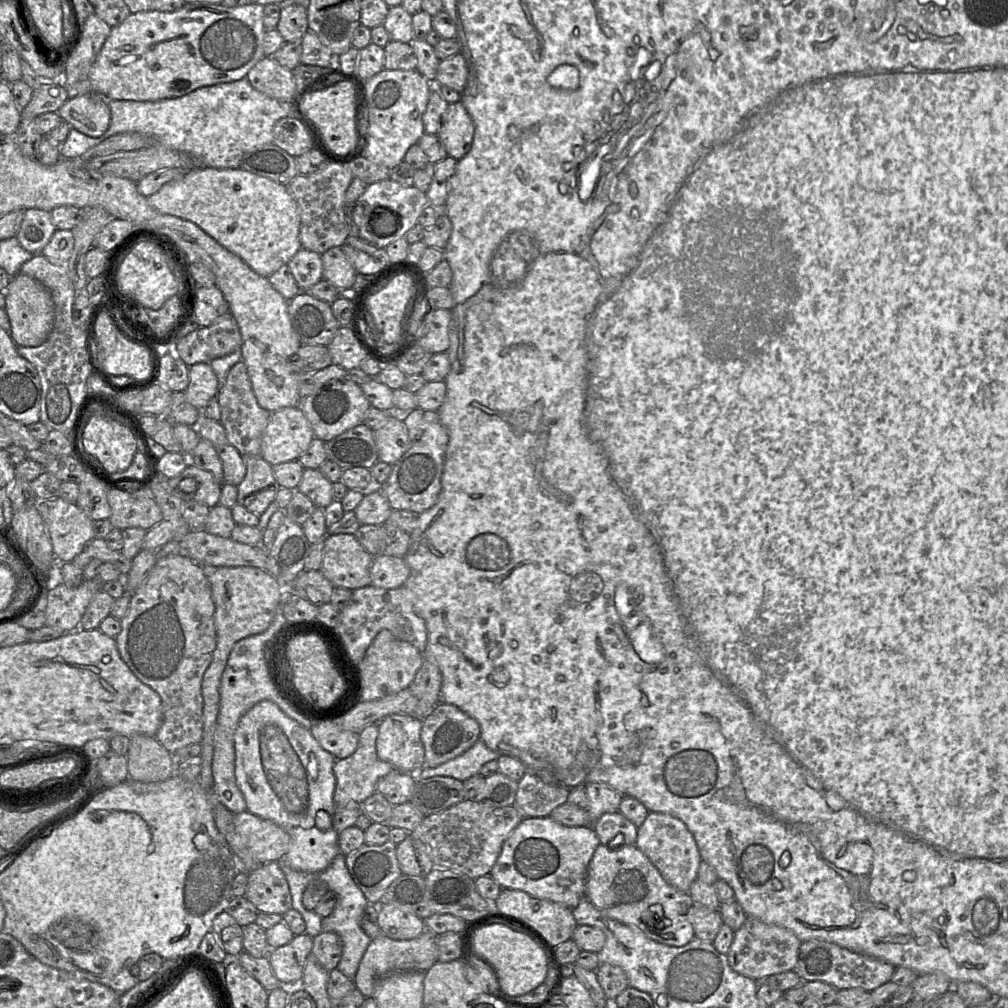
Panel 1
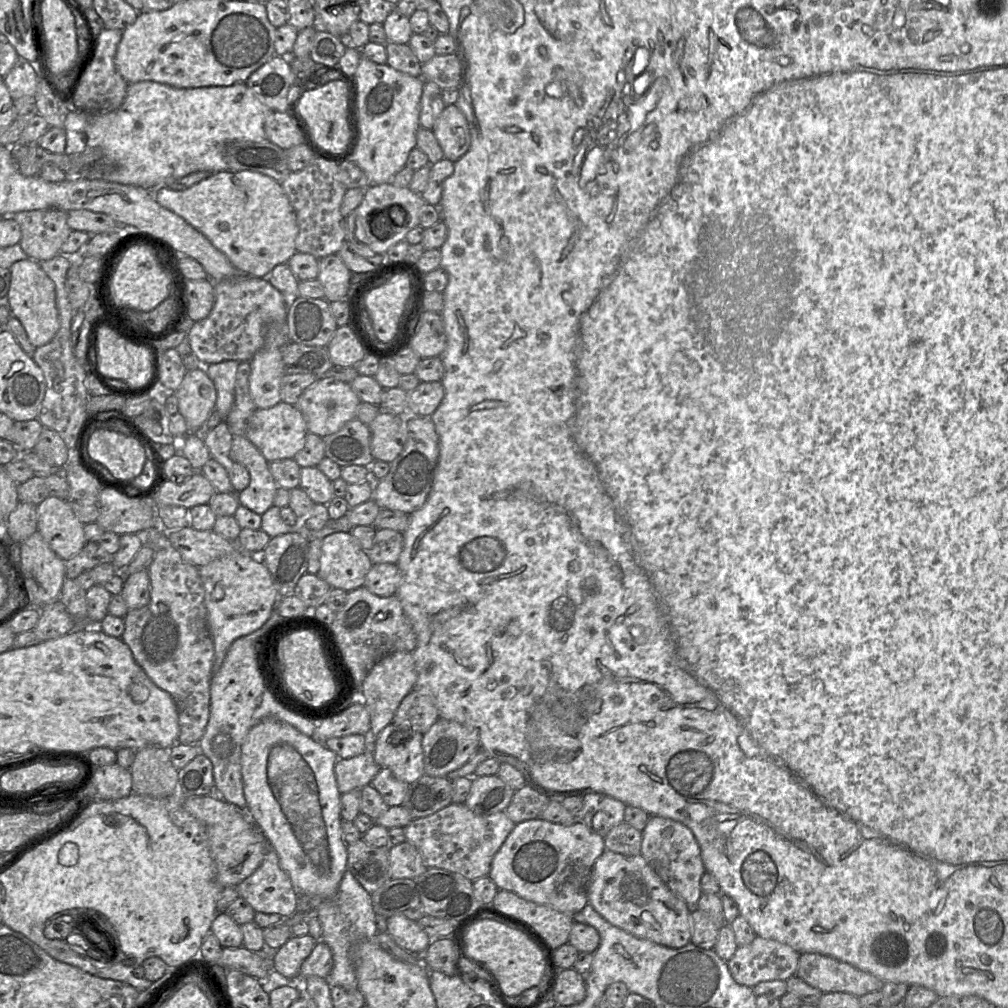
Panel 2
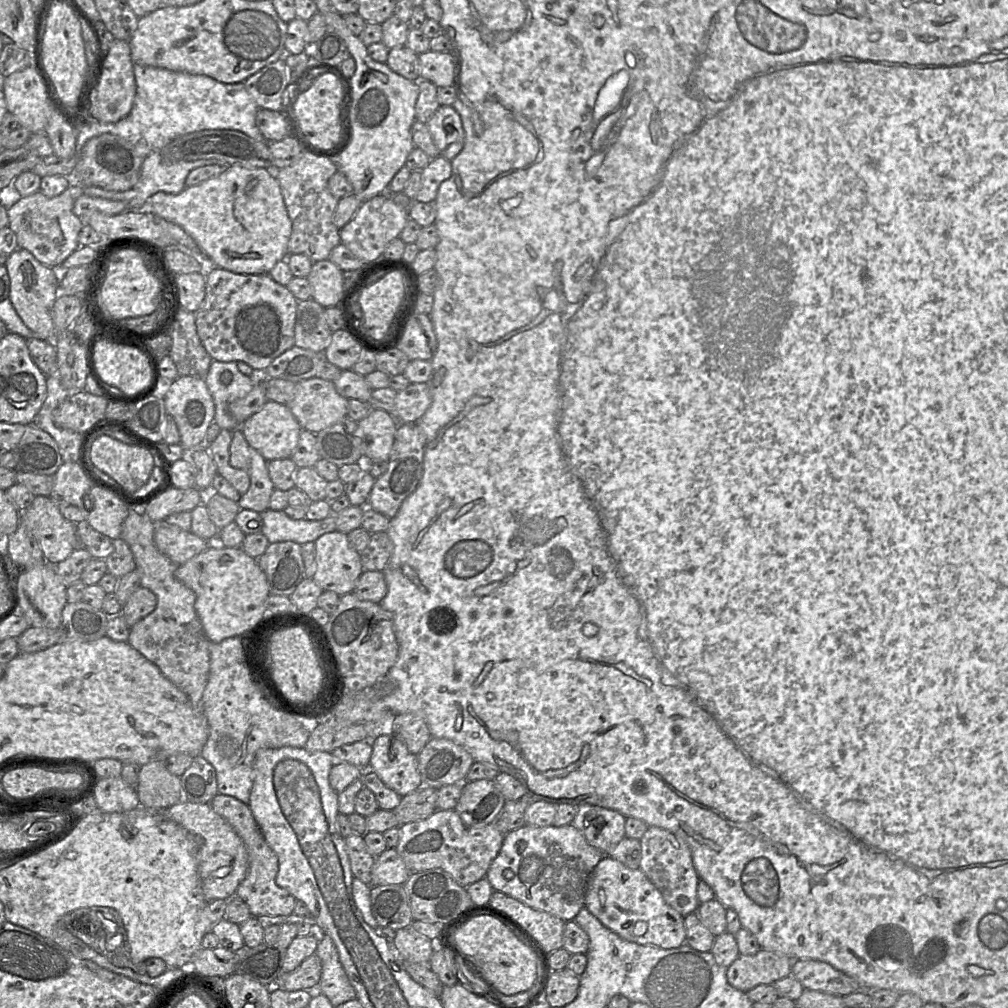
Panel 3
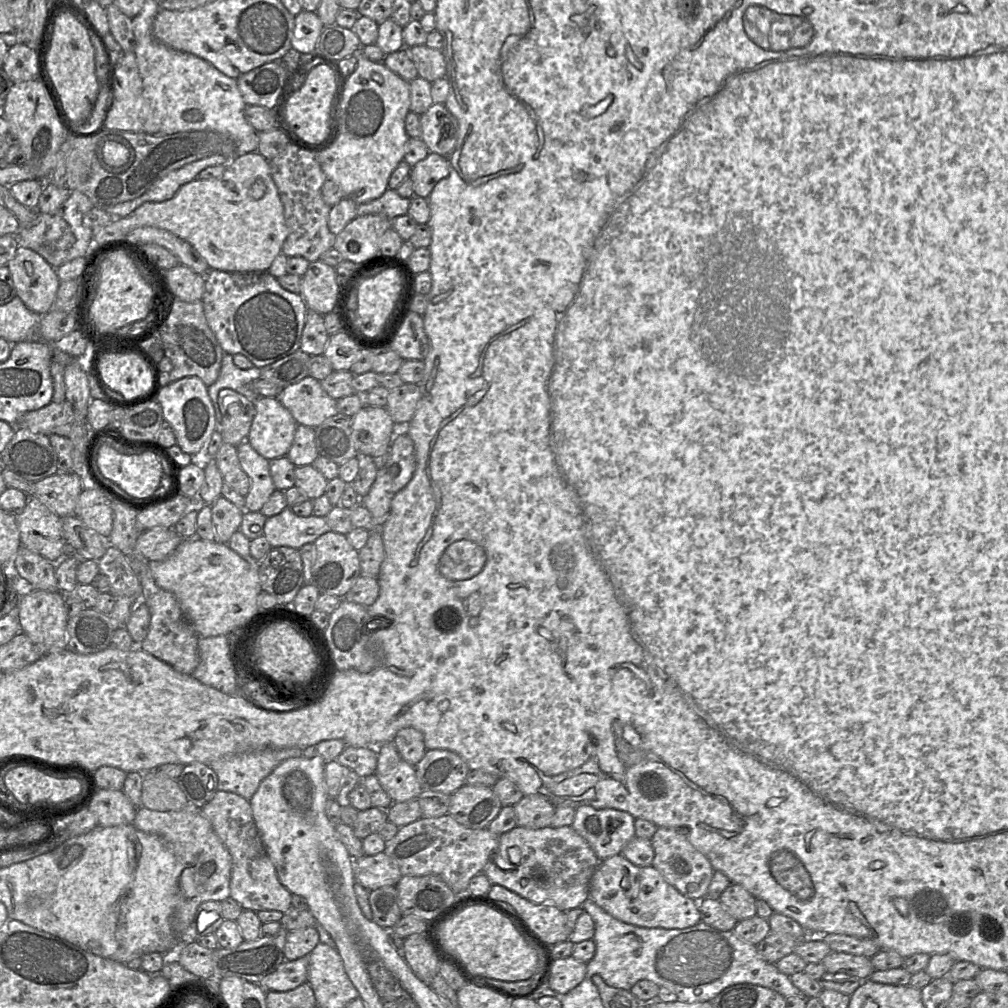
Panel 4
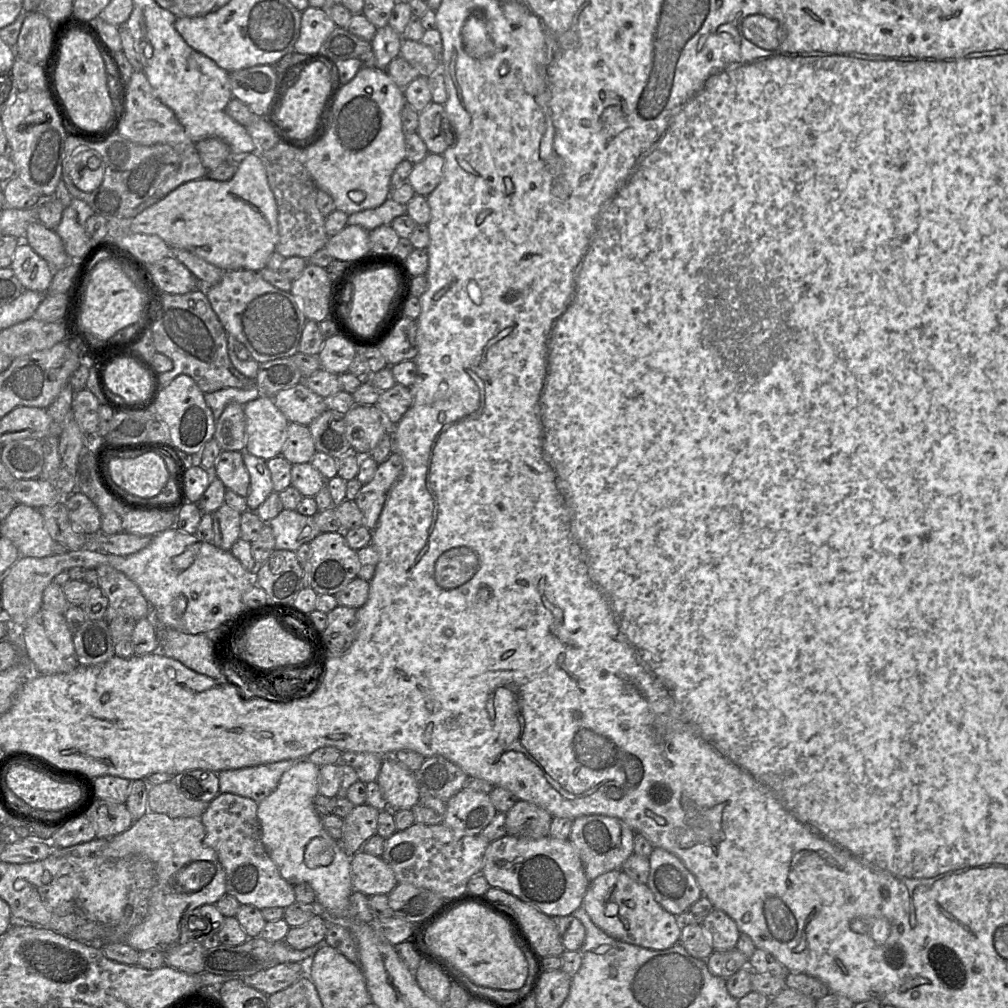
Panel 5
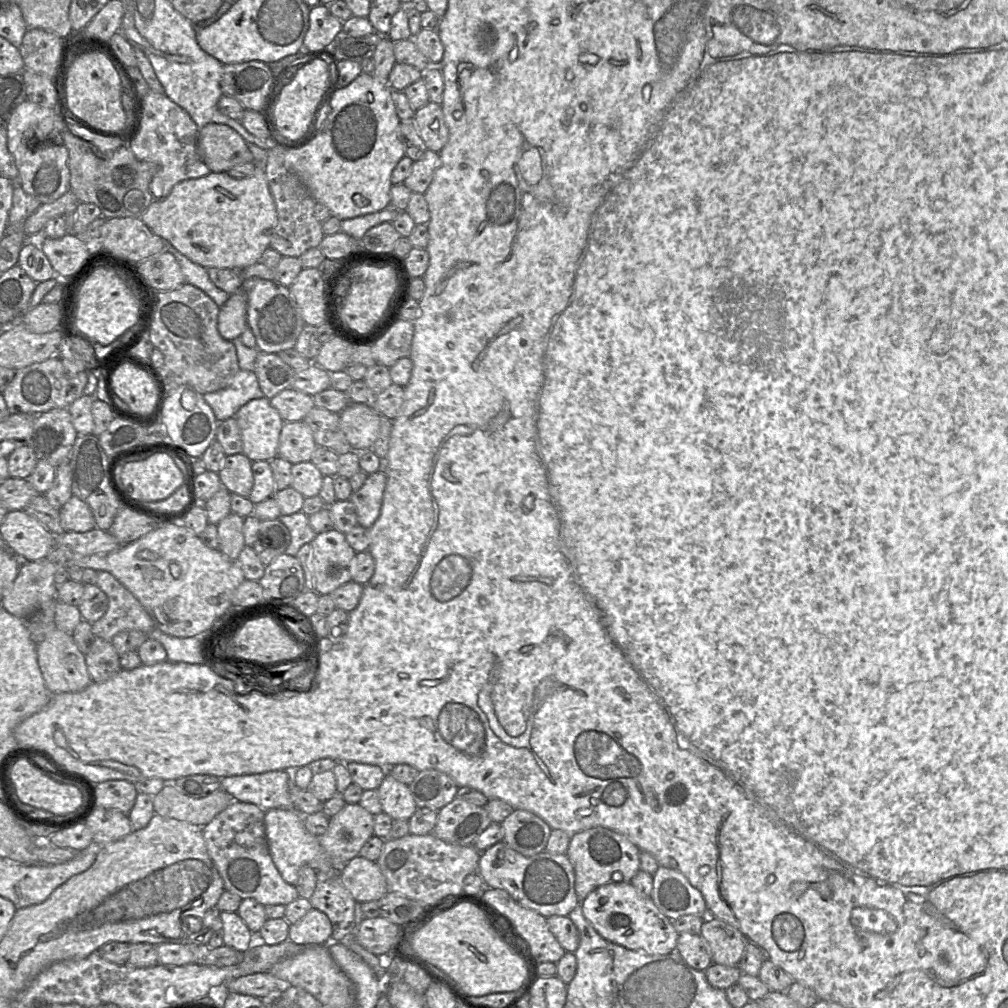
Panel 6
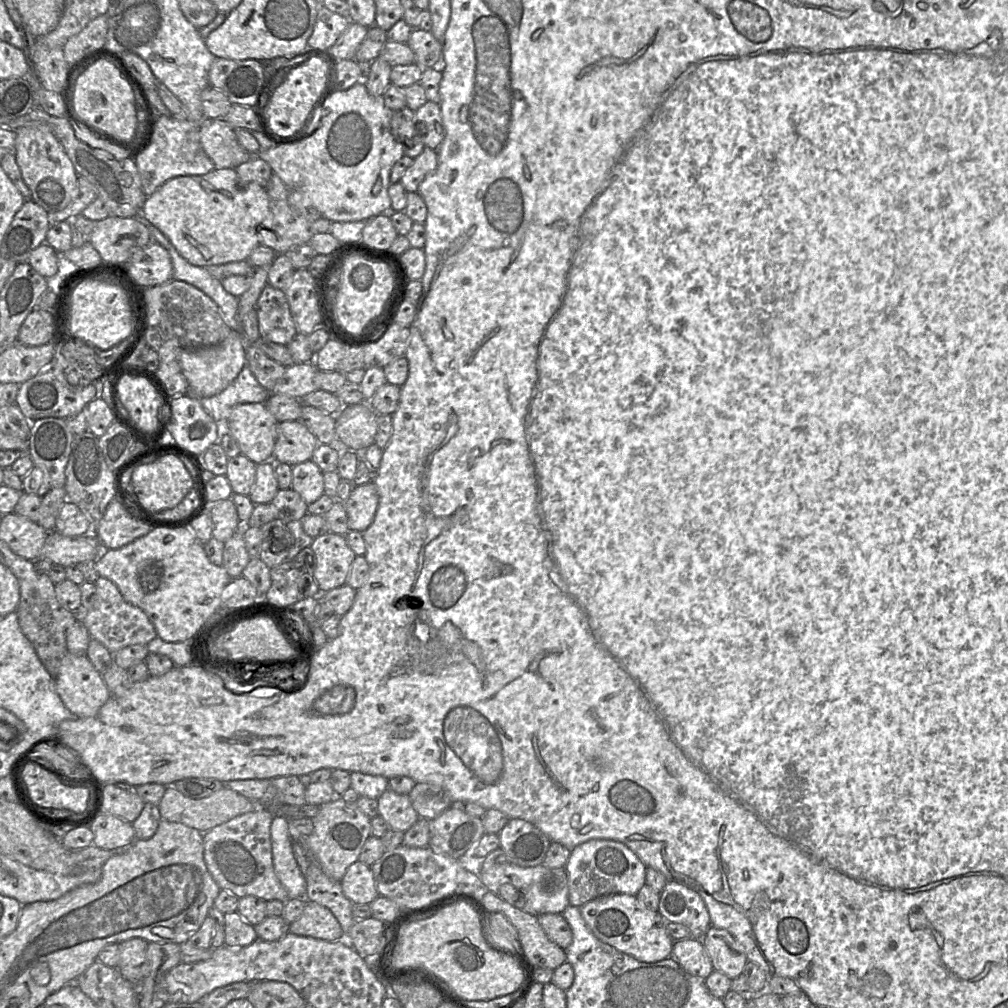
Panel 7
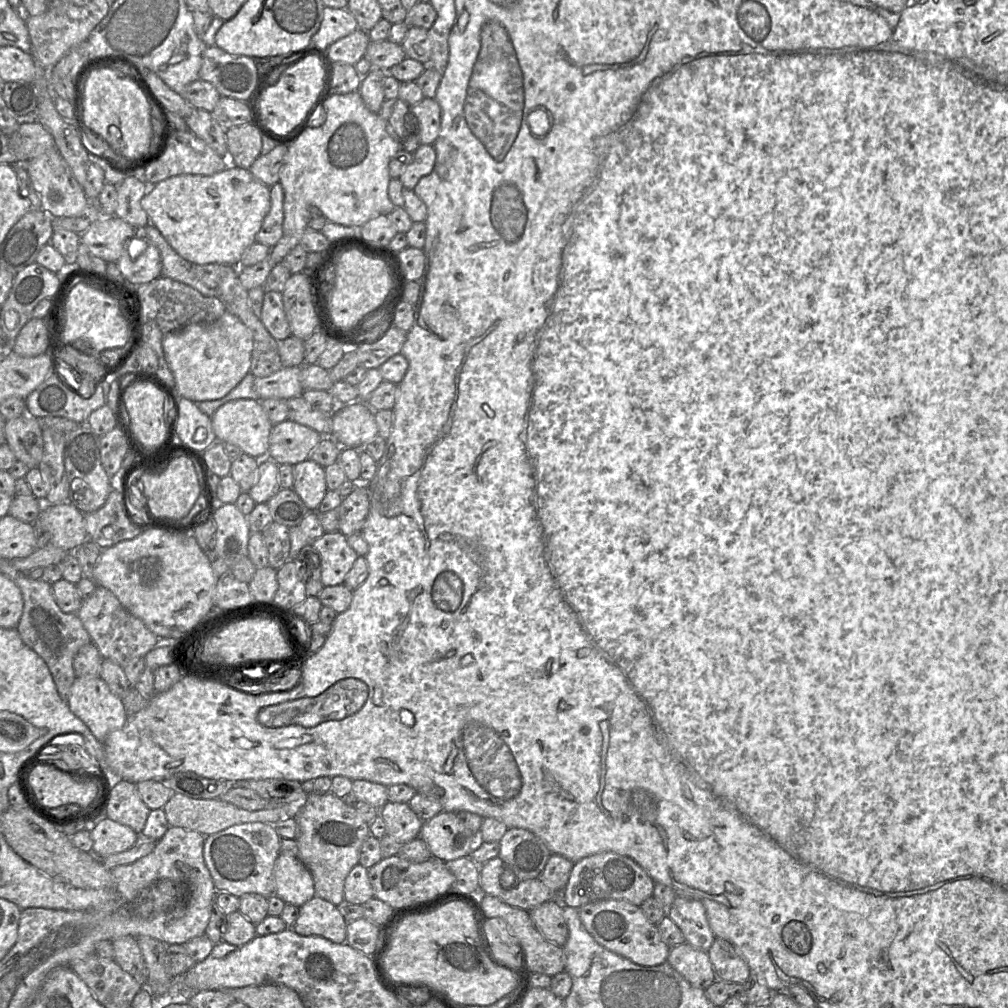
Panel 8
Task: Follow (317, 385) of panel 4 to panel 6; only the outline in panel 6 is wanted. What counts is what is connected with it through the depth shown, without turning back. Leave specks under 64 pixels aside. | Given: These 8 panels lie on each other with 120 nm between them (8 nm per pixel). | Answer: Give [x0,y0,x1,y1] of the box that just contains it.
[270,387,314,422]

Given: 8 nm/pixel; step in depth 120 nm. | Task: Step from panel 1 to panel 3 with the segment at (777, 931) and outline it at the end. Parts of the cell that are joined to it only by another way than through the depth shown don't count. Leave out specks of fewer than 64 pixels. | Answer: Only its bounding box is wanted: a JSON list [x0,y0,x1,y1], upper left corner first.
[727,949,793,992]

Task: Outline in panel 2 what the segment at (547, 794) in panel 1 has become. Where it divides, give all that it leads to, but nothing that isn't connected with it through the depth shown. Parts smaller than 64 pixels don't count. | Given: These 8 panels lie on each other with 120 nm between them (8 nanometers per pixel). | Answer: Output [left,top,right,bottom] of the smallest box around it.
[505,784,551,824]

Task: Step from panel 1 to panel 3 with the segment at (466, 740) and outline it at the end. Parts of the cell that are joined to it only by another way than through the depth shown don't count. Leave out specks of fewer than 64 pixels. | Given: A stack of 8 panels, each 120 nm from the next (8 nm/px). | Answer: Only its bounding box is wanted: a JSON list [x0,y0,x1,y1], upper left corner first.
[418,737,474,789]

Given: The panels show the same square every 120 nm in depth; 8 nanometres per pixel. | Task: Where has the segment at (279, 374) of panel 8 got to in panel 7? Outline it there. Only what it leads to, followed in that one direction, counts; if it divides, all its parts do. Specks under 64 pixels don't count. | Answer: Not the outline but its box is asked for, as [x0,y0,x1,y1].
[271,362,317,399]

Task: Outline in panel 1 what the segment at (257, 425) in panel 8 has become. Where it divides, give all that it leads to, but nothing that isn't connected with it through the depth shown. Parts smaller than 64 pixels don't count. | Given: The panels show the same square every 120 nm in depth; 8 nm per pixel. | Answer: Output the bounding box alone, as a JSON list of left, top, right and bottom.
[261,407,314,465]

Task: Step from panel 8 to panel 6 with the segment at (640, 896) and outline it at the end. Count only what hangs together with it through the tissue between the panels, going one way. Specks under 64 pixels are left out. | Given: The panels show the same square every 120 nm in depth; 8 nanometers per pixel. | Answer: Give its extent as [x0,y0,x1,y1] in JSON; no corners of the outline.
[566,827,640,901]

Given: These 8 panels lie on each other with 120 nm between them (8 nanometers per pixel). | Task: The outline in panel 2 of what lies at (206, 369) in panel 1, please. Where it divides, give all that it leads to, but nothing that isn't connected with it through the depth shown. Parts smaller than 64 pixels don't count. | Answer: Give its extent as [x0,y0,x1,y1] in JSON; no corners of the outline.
[174,367,217,432]

